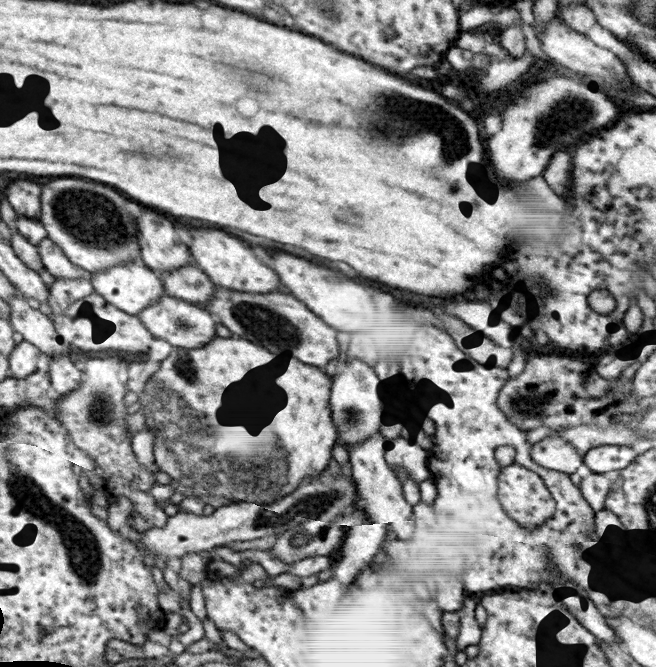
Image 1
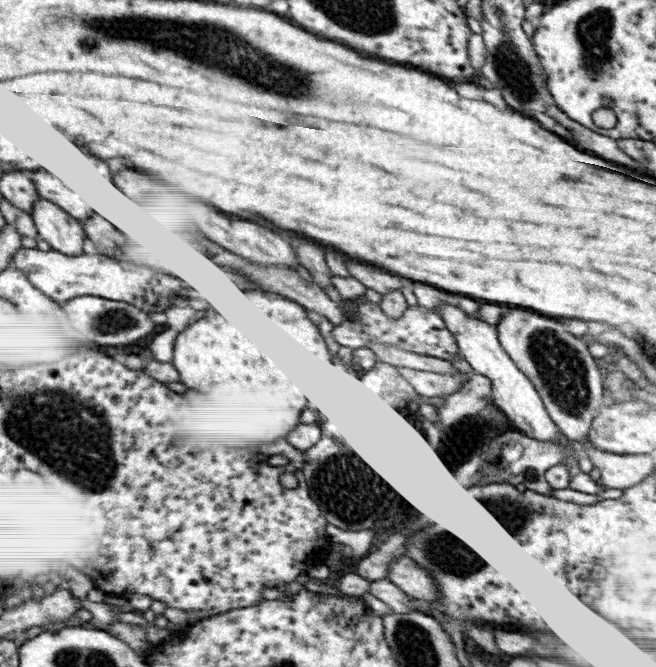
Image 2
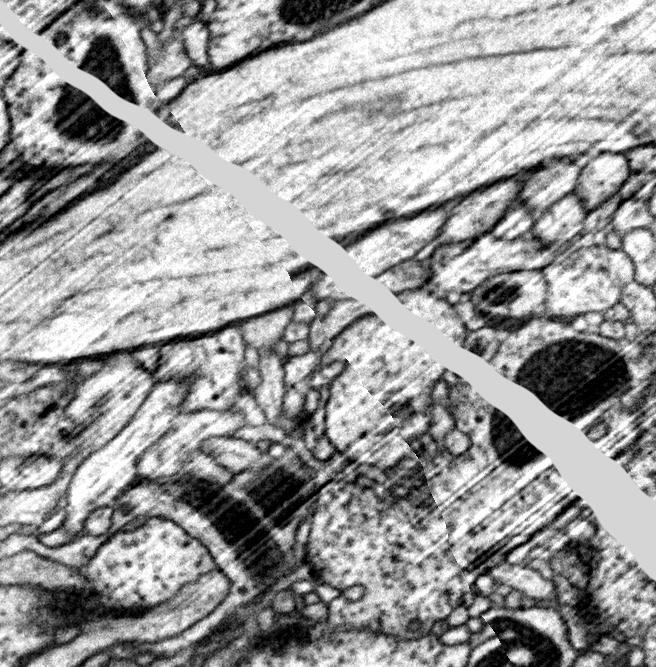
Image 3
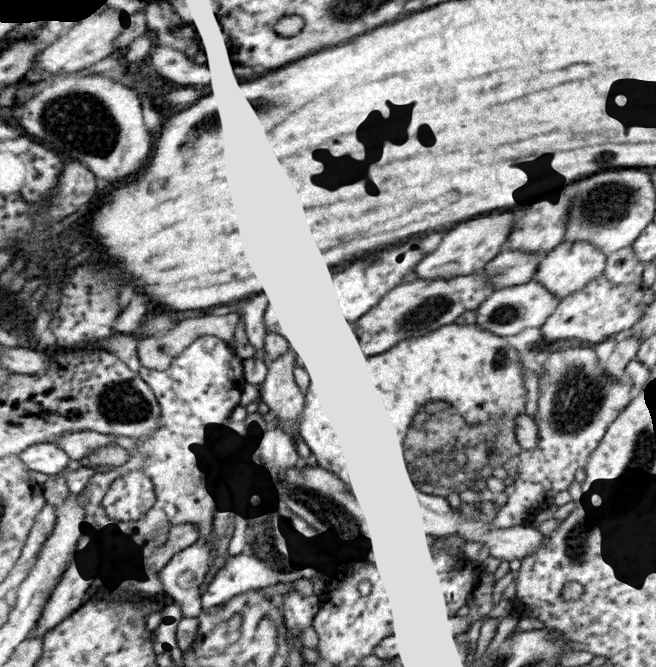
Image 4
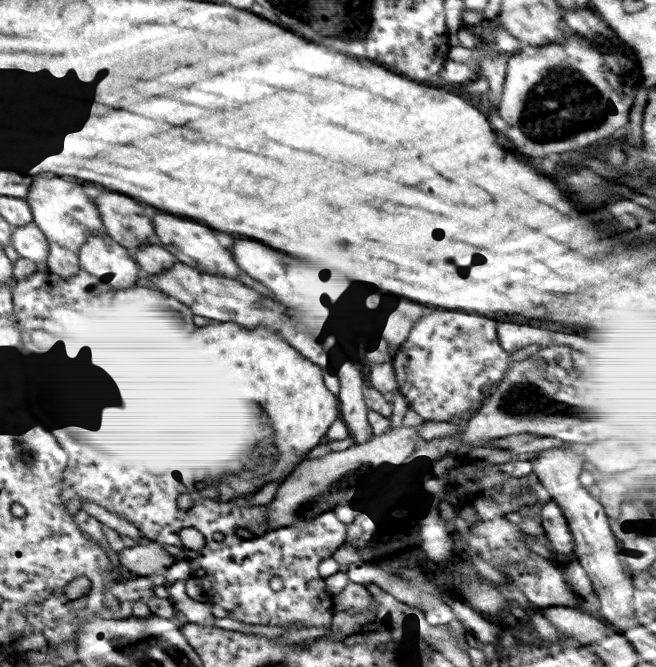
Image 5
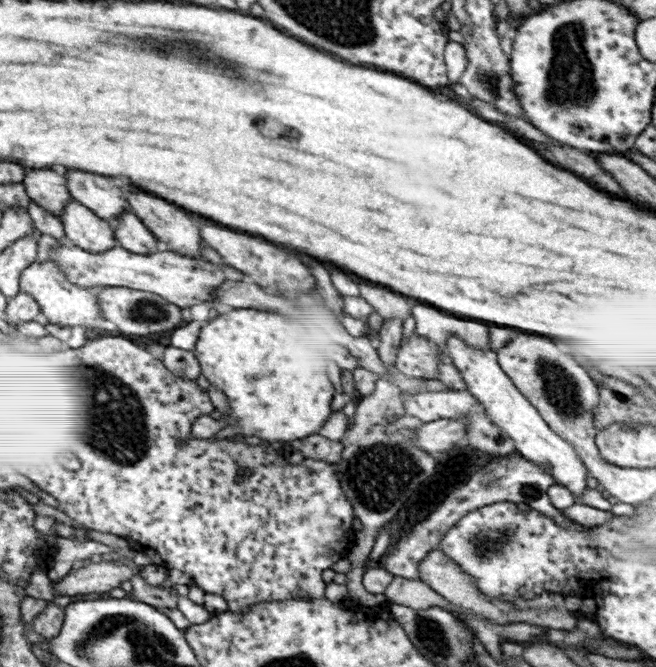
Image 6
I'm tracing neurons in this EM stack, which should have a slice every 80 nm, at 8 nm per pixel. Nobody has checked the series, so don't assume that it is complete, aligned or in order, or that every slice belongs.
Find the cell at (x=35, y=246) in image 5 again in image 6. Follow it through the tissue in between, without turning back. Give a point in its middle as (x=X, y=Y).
(x=16, y=225)

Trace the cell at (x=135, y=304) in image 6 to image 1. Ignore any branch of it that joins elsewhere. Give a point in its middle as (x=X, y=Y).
(x=186, y=325)

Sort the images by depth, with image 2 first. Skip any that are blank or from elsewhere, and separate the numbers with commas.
2, 6, 3, 5, 4, 1

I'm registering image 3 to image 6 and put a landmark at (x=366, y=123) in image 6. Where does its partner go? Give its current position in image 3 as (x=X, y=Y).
(x=290, y=102)

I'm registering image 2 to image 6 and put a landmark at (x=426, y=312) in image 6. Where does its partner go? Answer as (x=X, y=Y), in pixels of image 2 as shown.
(x=424, y=294)

